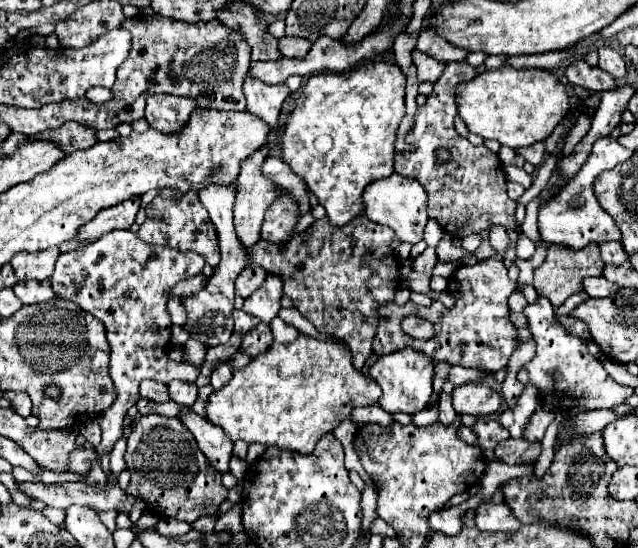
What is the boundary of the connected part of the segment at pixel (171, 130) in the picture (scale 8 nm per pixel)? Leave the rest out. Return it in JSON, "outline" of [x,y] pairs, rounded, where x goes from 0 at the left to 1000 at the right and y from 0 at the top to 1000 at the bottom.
{"outline":[[[237,175],[230,182],[227,197],[227,219],[234,230],[255,245],[274,245],[284,241],[299,212],[303,201],[309,201],[309,182],[299,182],[296,175]]]}

